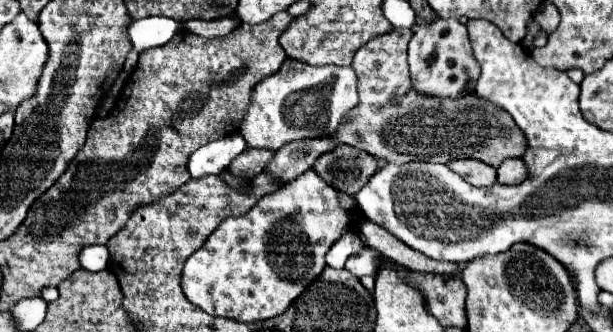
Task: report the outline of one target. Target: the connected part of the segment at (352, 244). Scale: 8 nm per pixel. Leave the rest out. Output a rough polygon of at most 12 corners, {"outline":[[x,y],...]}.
{"outline":[[345,233],[327,253],[327,265],[340,269],[363,247],[357,233]]}

